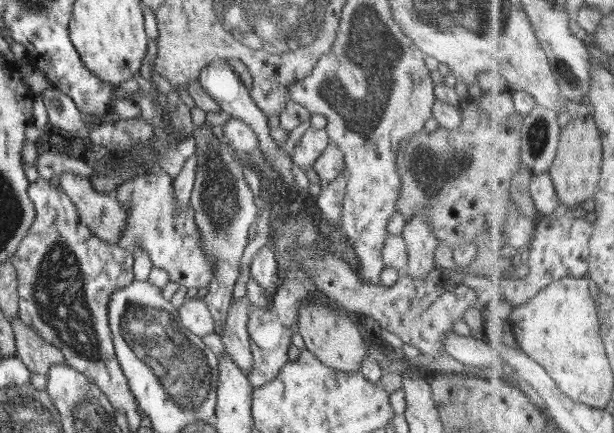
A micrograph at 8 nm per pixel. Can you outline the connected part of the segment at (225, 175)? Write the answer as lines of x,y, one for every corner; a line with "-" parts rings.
205,124
204,127
194,126
194,134
192,138
195,140
195,146
198,148
196,165
196,180
193,184
191,192
191,207
195,210
195,221
199,228
199,233
203,234
203,250
208,258
212,258
214,265
214,279
207,286
208,293
203,301
206,308
211,314
212,320
215,322
216,329
222,332
227,320
227,311
231,305
233,290
240,276
240,260
243,256
244,247
248,244
248,230
252,226
252,222
257,220
258,208
254,203
254,194
252,189
242,173
238,161
234,159
225,145
212,133
210,125

